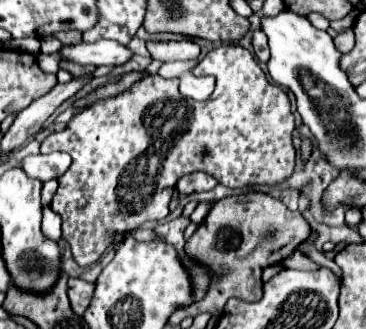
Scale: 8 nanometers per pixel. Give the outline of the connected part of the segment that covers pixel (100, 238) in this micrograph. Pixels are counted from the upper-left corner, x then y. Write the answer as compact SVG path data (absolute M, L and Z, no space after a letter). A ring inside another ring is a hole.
M236 43L212 49L194 69L198 75L212 75L216 87L204 101L192 101L180 95L178 79L148 75L130 91L94 103L76 113L64 131L48 135L40 145L40 153L66 152L72 157L70 169L58 177L58 191L52 199L52 209L62 217L62 239L72 247L72 255L80 267L94 265L110 247L112 237L134 231L146 221L164 219L170 209L170 199L178 179L188 173L204 171L216 177L226 187L250 187L264 183L280 183L294 171L296 149L292 145L294 115L286 91L270 83L250 51ZM110 113L136 113L134 121L118 121Z

